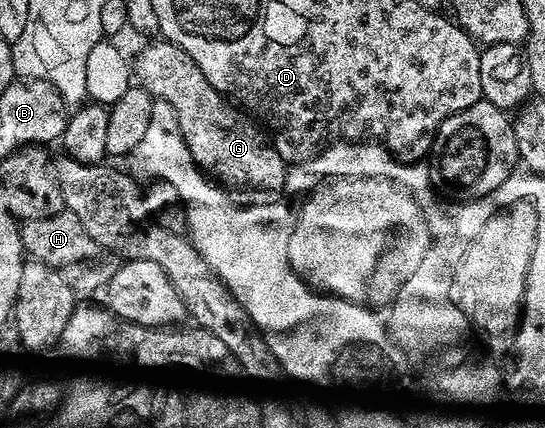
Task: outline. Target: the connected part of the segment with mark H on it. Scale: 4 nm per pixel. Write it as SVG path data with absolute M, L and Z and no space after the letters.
M64 209L56 212L54 216L44 216L38 220L25 219L20 229L23 251L31 259L56 268L79 295L90 294L93 290L101 291L118 271L119 255L92 240L84 224L80 224L80 220L71 210Z

